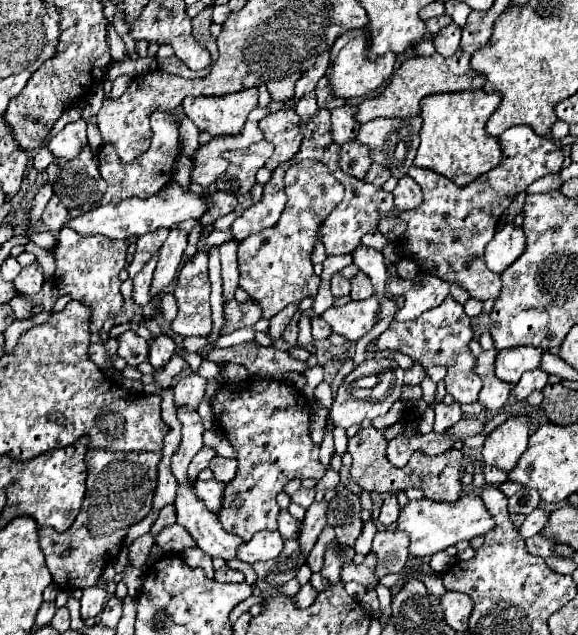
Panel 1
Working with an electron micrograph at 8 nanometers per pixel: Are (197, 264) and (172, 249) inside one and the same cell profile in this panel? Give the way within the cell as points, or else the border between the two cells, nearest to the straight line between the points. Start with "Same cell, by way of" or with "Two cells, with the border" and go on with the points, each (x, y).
Two cells, with the border (171, 291), (174, 285), (174, 281), (176, 281), (177, 272), (179, 272), (179, 268), (181, 267)

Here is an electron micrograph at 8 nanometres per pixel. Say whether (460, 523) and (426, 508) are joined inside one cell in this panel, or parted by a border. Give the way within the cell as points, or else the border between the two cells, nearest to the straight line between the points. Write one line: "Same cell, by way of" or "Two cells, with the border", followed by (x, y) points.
Same cell, by way of (443, 519)

